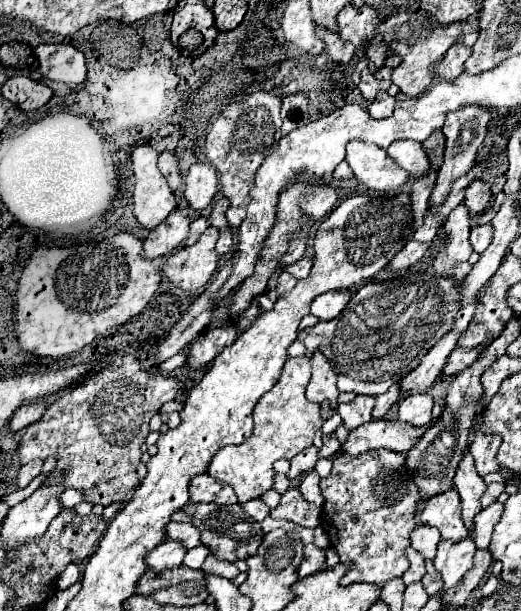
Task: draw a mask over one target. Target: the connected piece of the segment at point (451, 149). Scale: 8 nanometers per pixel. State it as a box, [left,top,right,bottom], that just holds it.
[428,106,490,216]

